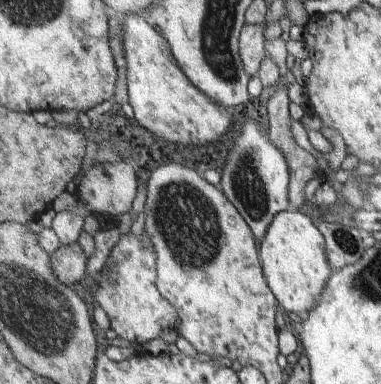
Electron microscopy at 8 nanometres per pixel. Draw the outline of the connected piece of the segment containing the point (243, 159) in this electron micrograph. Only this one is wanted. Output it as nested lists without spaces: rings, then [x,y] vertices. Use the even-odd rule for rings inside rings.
[[[246,119],[240,135],[237,132],[234,134],[229,160],[221,173],[221,187],[261,242],[267,236],[276,216],[280,212],[293,209],[290,201],[291,173],[284,152],[270,141],[268,134],[263,134],[263,129],[259,128],[259,119]]]

